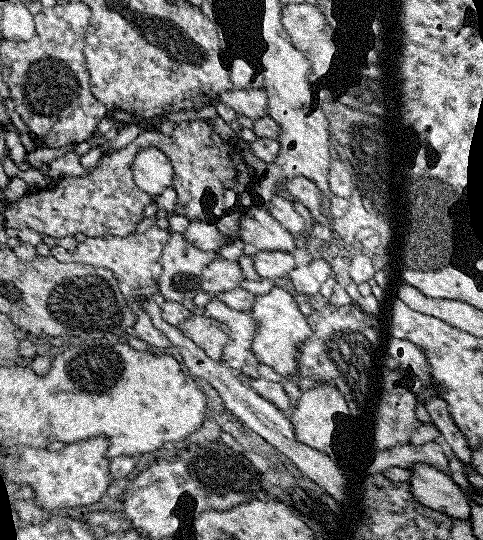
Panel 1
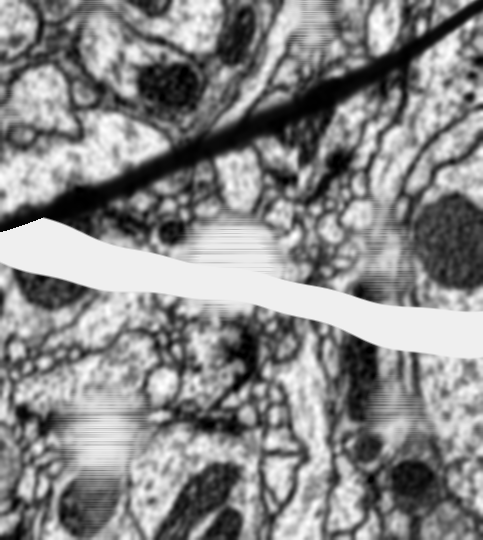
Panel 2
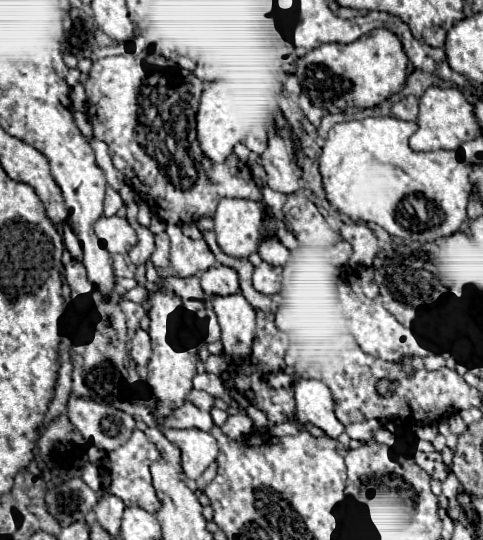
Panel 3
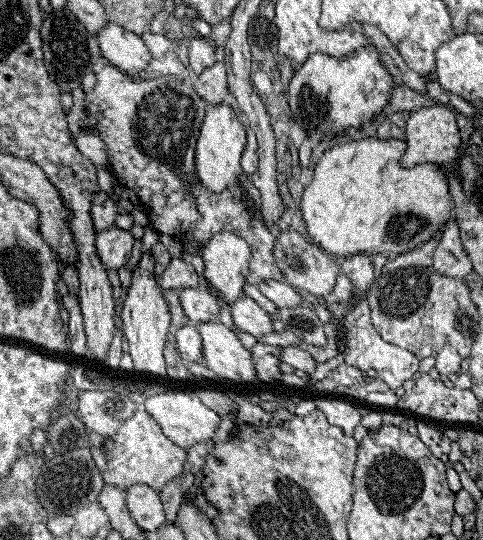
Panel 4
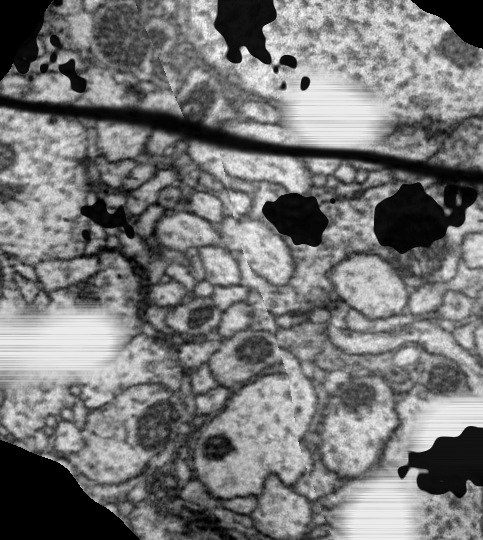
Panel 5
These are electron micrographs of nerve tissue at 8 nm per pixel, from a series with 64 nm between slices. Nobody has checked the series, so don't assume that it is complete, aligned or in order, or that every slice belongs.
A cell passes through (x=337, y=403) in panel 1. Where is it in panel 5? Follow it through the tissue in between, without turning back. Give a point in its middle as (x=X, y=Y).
(x=367, y=283)

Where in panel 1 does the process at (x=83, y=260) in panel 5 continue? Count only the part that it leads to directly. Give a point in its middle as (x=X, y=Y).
(x=150, y=169)

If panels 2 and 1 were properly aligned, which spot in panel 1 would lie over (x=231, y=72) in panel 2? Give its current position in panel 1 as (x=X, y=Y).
(x=297, y=480)

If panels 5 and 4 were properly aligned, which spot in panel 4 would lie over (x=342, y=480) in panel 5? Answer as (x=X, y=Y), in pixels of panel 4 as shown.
(x=386, y=82)

